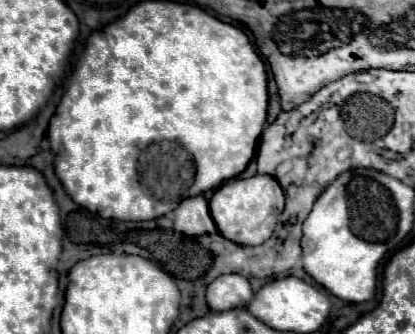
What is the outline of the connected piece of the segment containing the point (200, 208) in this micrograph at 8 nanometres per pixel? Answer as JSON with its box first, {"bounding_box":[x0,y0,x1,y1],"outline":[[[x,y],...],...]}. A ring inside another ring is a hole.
{"bounding_box":[174,196,218,236],"outline":[[[204,196],[186,198],[174,210],[174,230],[182,232],[186,236],[200,236],[200,234],[218,232],[214,220],[210,218],[208,202]]]}

